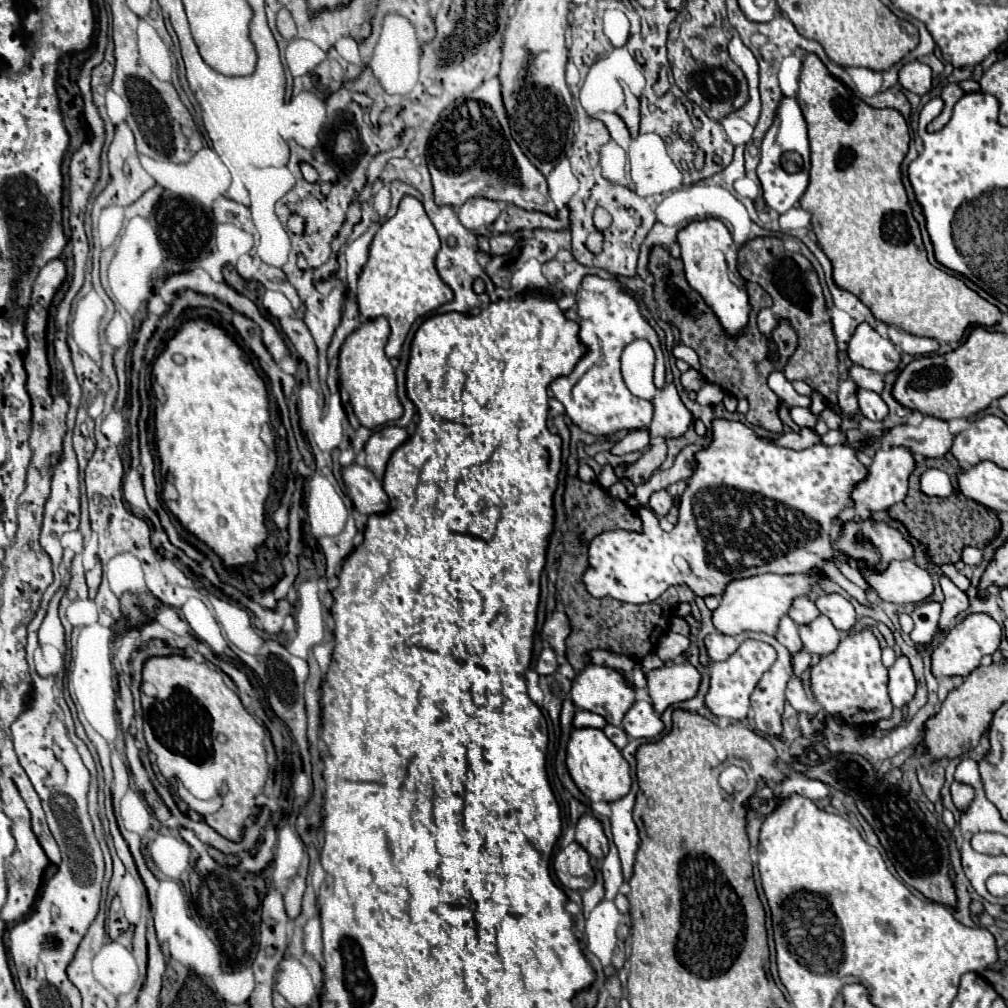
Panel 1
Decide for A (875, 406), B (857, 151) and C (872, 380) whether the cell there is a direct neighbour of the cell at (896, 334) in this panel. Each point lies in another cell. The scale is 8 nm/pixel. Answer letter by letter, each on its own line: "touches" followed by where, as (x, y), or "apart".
A: apart
B: touches (914, 333)
C: apart

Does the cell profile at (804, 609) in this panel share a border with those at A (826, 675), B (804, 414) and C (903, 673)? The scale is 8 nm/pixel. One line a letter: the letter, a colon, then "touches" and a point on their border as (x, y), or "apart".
A: apart
B: apart
C: apart

